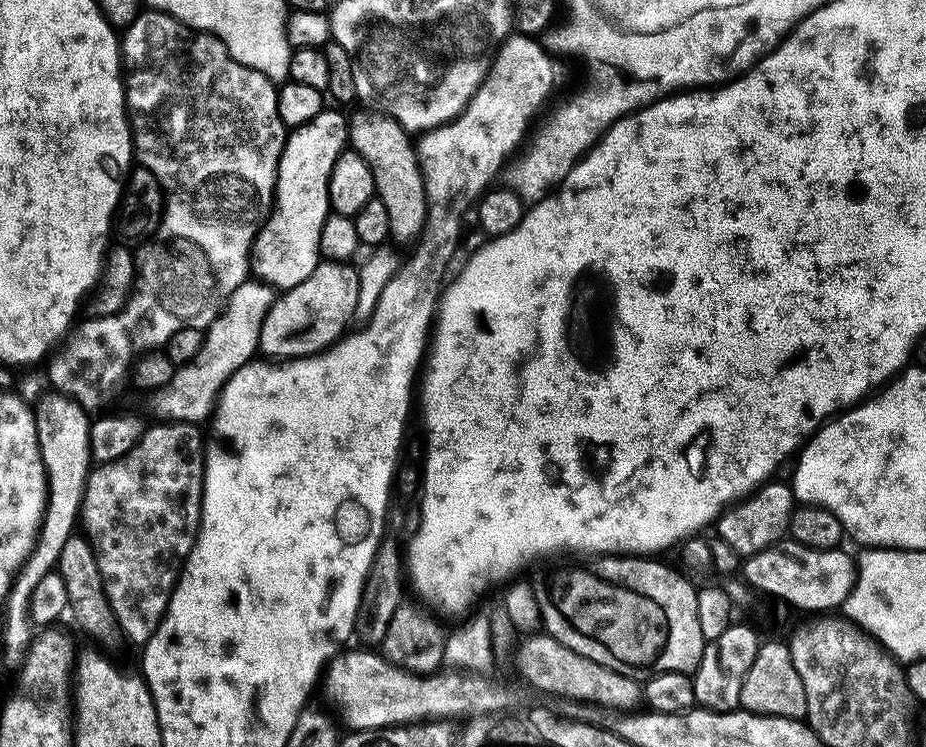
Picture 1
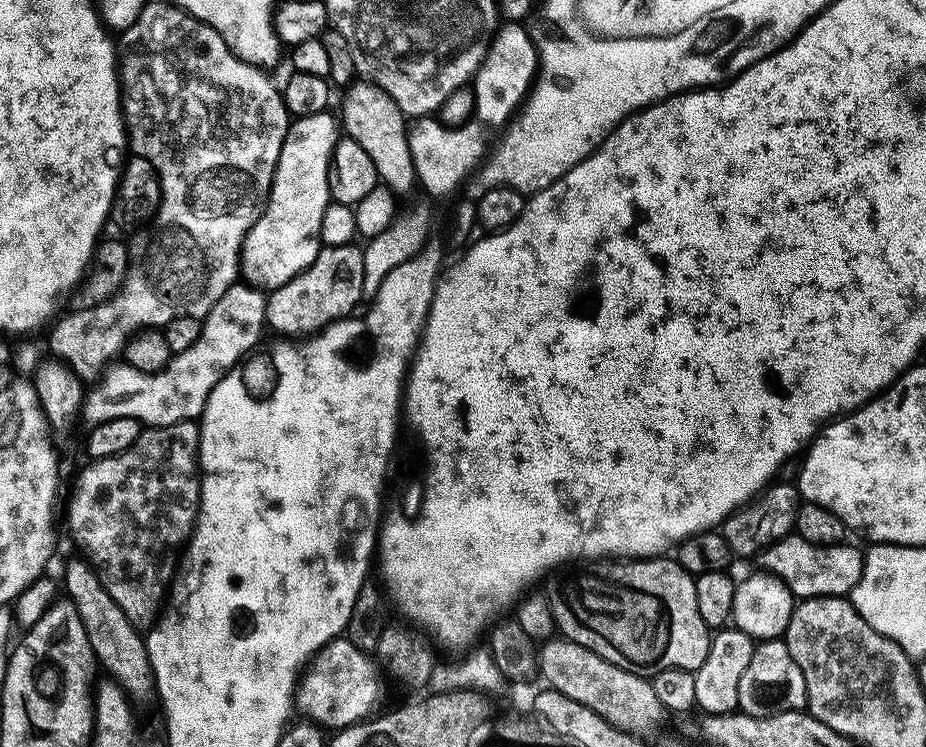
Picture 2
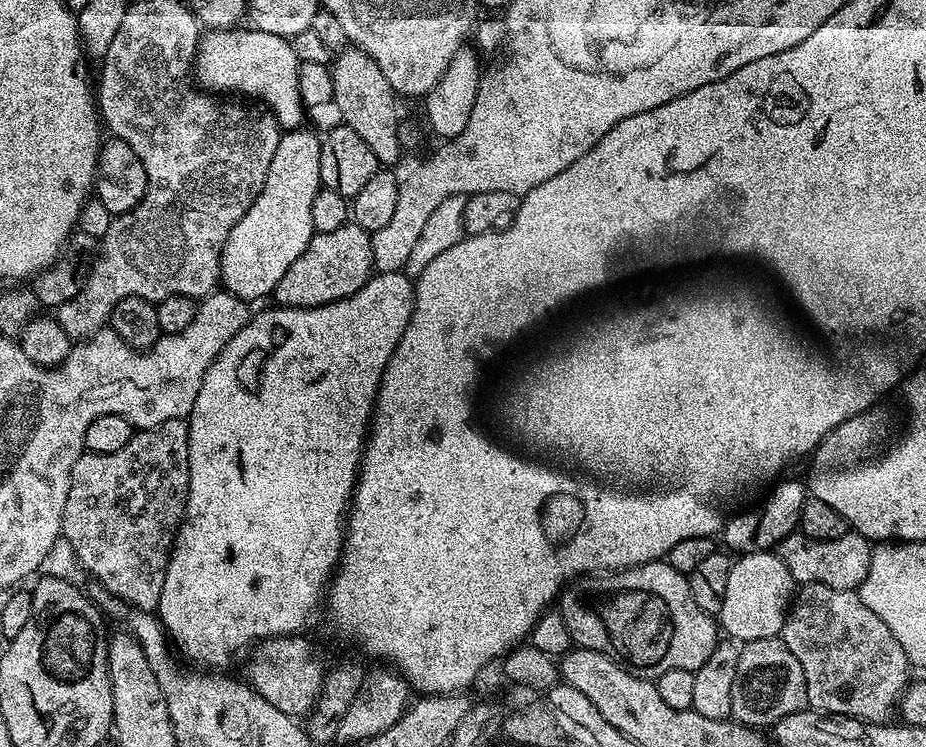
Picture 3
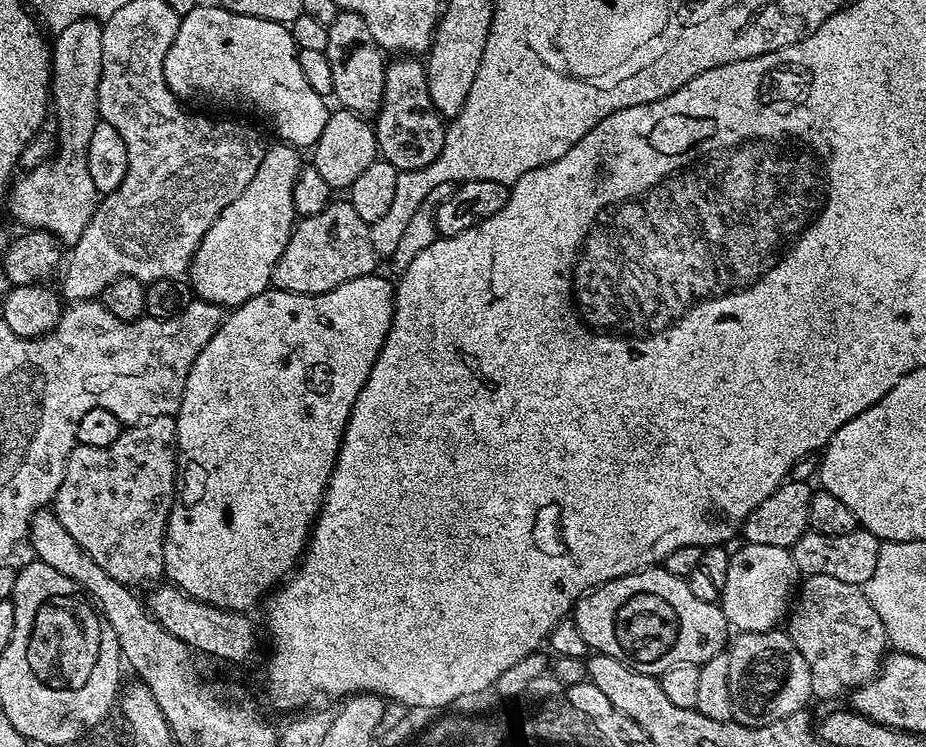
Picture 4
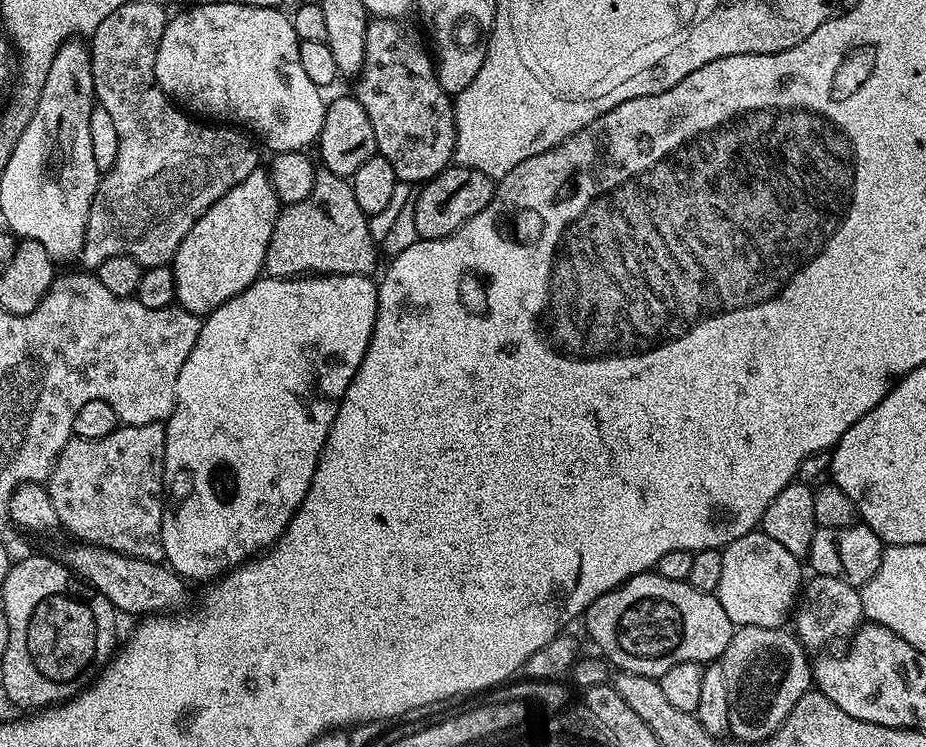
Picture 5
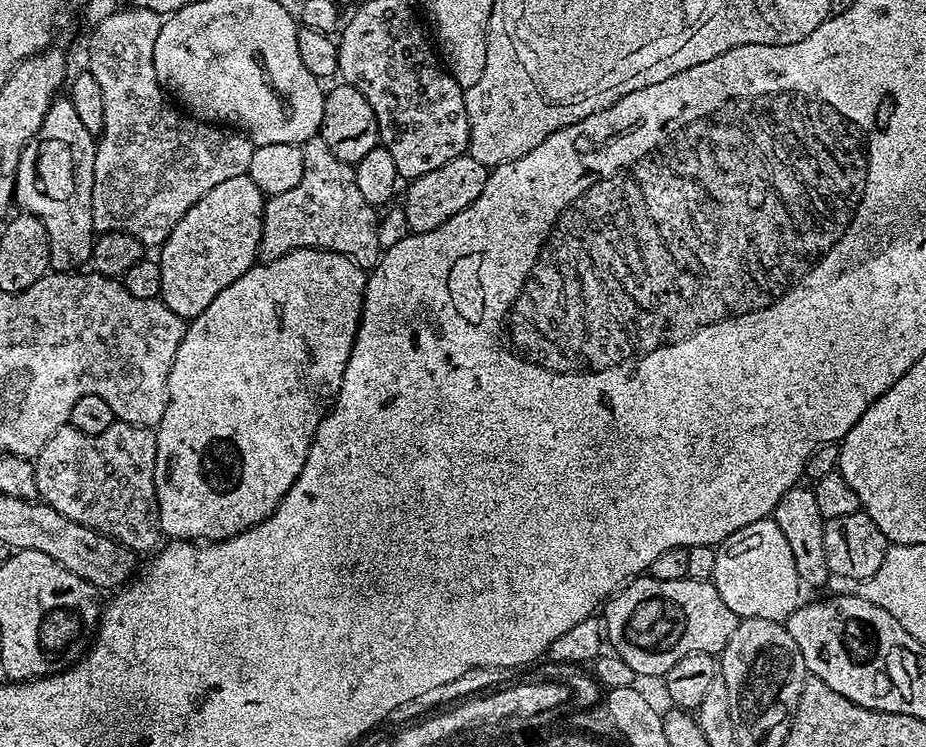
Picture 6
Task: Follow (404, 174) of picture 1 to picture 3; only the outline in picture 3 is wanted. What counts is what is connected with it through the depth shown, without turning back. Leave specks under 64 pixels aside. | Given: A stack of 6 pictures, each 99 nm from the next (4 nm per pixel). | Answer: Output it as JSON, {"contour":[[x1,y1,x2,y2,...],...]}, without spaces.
{"contour":[[347,46,335,53,330,67,334,78,332,104,340,111,339,119,350,130,354,130,354,134,358,134,358,138,362,138,362,142,366,142,370,150,374,150,377,165,396,166,392,164,398,163,402,155,398,138,398,121,402,113,396,109,398,97,390,82,386,82,386,74,382,74,382,69,378,67,378,62,374,62,374,58,355,46]]}

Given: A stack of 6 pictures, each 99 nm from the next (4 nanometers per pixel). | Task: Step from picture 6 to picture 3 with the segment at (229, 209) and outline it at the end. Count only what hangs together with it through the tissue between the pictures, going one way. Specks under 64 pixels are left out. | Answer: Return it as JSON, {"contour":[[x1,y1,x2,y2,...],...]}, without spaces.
{"contour":[[301,126,285,131,278,142,278,150,274,150,274,158,270,162,270,170,266,182,262,186,262,190,258,194,258,198,254,198,254,202,245,212,245,216,233,226,229,231,228,240,224,244,224,248,220,254,220,284,223,291,234,294,239,300,245,302,253,302,252,300,260,300,263,296,271,297,275,293,278,282,282,282,282,274,286,274,286,270,290,270,290,266,294,266,294,262,306,250,306,246,310,242,310,238,314,235,312,226,312,207,314,206,314,198,321,190,320,182,320,142,321,137,315,136,314,133,308,129,308,126]]}

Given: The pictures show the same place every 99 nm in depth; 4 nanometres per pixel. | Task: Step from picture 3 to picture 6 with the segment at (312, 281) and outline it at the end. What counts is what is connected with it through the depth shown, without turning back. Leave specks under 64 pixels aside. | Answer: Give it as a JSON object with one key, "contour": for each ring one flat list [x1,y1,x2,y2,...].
{"contour":[[322,139,305,140,302,147,302,182,294,190,269,196,264,201,259,259,277,260,299,248,317,248,342,254,359,268,375,268,382,255,376,233,378,212,359,193,353,165,334,158]]}

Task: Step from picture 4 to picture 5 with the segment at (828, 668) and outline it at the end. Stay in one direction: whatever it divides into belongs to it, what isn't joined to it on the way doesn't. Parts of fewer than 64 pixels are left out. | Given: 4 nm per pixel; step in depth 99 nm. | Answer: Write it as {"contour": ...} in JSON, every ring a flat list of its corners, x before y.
{"contour":[[816,574,811,577,813,580,803,585,802,591,798,597,798,603,794,608,794,620,796,616,795,635,798,637,805,649,824,648,827,644,836,644,847,641,852,633,860,627,865,619,864,607,860,601,860,593,853,585,847,584,845,580,840,579,835,574]]}

